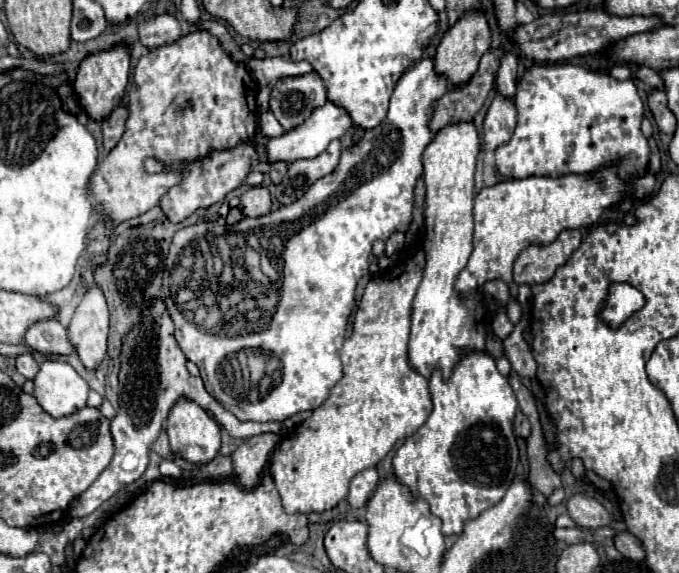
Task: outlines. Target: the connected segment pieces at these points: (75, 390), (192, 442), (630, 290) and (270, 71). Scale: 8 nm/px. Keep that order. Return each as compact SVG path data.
M44 361L34 379L38 405L54 419L86 407L88 383L64 361Z
M180 399L172 407L166 425L168 425L168 437L170 437L170 447L172 447L174 455L178 455L190 463L196 463L196 465L210 463L218 455L218 451L220 451L220 425L214 417L210 417L194 401Z
M626 283L612 285L612 293L608 295L604 307L604 321L610 325L622 325L634 311L644 305L644 295Z
M266 57L266 59L250 59L248 67L260 85L272 87L282 77L300 77L312 73L314 67L308 61L292 61L282 57Z

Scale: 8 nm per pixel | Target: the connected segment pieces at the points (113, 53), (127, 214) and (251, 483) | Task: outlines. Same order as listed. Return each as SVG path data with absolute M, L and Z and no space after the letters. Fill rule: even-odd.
M124 45L114 47L110 51L92 53L80 63L76 81L74 81L74 89L78 93L82 109L86 111L86 115L90 119L104 121L112 113L114 105L120 105L126 83L128 83L128 71L130 71L130 55L128 55L128 47L124 47Z
M192 31L180 37L172 45L162 45L144 55L134 71L130 91L130 117L120 143L108 153L92 175L92 203L98 217L110 217L114 225L120 221L138 217L148 209L156 207L170 187L182 183L182 173L188 163L208 157L212 151L232 149L242 141L250 141L256 135L256 93L258 85L250 73L234 63L222 49L220 41L208 31ZM156 159L164 163L162 173L146 173L144 161Z
M262 433L262 435L256 435L256 437L244 441L232 453L232 469L242 487L252 489L260 483L260 477L264 473L268 457L274 451L278 441L280 441L278 435Z

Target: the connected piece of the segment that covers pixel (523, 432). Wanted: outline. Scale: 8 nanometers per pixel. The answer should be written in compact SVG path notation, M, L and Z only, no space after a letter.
M516 411L516 415L514 415L514 431L516 431L516 435L520 435L524 439L530 435L530 423L522 411Z

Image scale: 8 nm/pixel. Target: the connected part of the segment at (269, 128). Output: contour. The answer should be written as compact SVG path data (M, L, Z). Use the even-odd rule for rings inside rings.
M270 111L258 115L258 127L266 137L280 137L284 133L282 125L276 121L276 117Z

